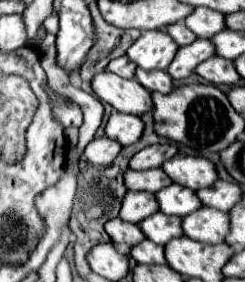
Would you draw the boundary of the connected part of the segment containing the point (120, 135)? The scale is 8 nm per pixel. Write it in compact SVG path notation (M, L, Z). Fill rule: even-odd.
M114 111L108 119L106 125L106 135L114 141L118 141L120 145L132 145L134 141L140 139L144 129L144 123L140 117L136 115L126 115L120 111Z

